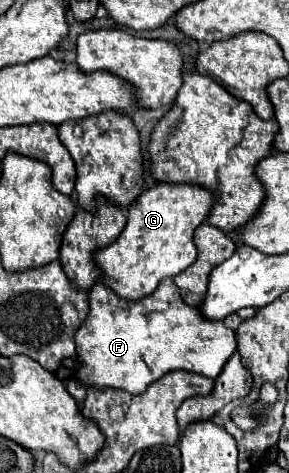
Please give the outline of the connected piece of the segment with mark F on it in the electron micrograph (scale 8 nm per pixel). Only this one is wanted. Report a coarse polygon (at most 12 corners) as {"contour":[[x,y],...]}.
{"contour":[[173,283],[137,301],[89,291],[75,333],[87,387],[215,379],[237,331]]}

